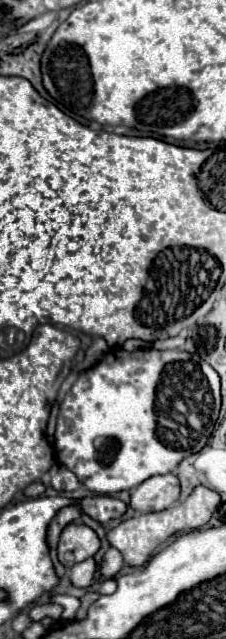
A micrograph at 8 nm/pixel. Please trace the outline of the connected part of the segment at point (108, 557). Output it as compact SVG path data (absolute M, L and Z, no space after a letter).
M111 547L111 549L105 553L103 563L99 565L99 571L101 571L103 577L115 577L121 567L123 567L123 557L121 557L121 553L119 553L115 547Z

